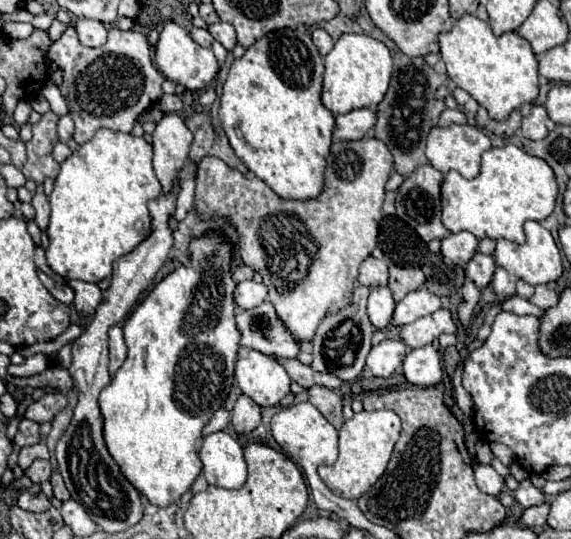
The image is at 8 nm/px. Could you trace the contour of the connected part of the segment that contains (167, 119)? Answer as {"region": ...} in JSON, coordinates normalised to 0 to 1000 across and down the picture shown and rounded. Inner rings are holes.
{"region":[[[287,210],[266,247],[270,269],[270,317],[284,340],[284,354],[298,354],[301,336],[329,299],[336,247],[308,210]]]}

